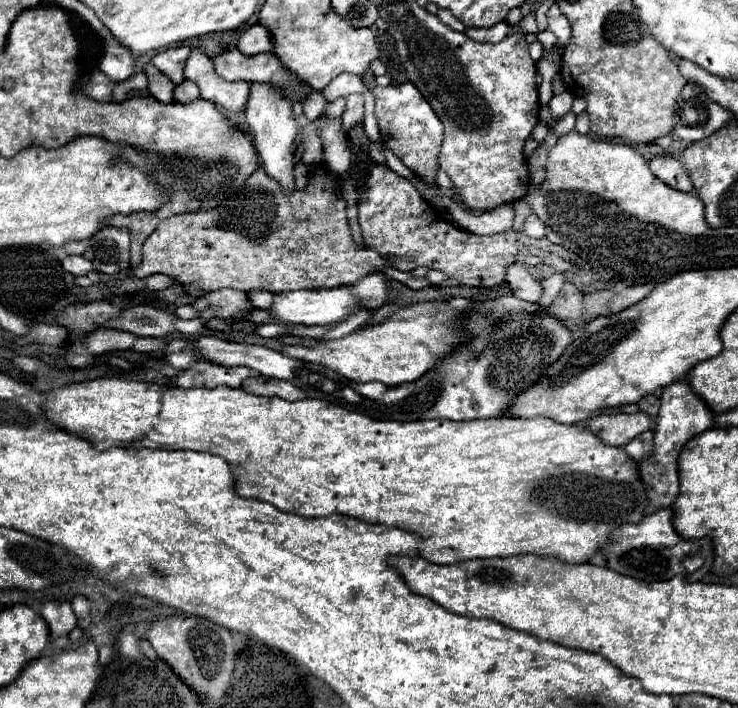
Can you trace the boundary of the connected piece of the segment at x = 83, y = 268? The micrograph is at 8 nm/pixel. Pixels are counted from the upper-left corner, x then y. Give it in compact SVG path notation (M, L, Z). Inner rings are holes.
M67 256L63 260L63 270L73 276L87 276L91 270L95 270L95 266L83 256Z

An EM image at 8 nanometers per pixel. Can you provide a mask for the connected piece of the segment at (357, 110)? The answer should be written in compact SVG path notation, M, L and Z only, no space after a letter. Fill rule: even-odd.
M349 96L347 110L343 112L343 130L349 132L355 124L363 122L363 96Z

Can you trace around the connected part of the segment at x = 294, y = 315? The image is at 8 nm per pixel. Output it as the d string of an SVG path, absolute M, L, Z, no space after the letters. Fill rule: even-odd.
M339 286L339 288L325 288L325 290L297 290L297 292L275 294L275 300L269 310L271 310L271 318L277 322L331 326L341 322L355 306L357 306L357 298L351 294L351 286Z

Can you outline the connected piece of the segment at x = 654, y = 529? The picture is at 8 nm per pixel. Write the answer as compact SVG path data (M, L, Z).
M665 508L645 516L639 524L629 524L623 526L621 530L615 530L613 542L605 546L603 554L607 556L611 570L625 576L635 576L645 582L655 582L655 580L671 580L673 576L683 574L685 572L681 566L683 554L701 550L703 542L709 542L709 538L685 540L683 536L679 536L673 526L673 508Z

